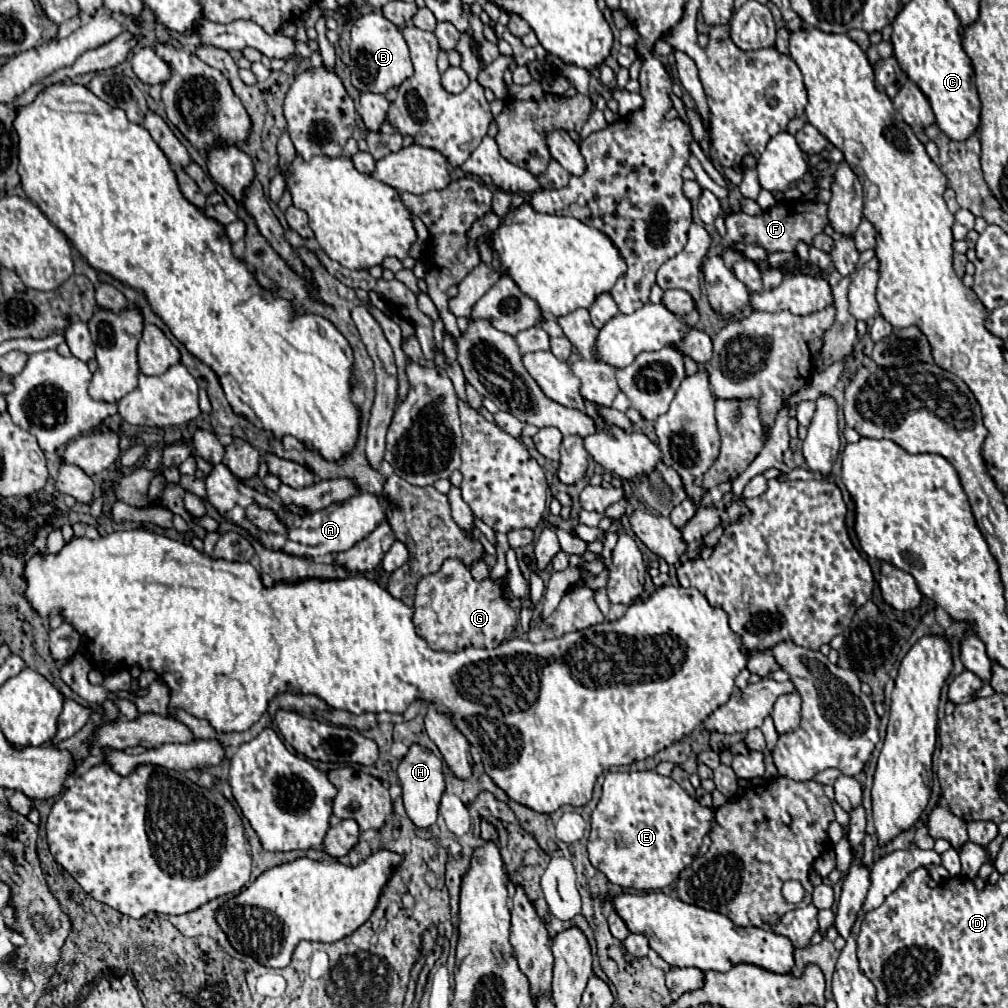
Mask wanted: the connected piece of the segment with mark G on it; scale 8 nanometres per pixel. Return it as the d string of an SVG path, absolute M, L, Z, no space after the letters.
M460 559L444 561L442 569L428 575L416 587L414 625L434 651L462 651L466 647L494 649L516 629L516 611L502 599L502 581L476 581Z

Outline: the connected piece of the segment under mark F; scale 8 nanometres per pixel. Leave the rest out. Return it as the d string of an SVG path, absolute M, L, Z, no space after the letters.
M800 201L800 203L776 203L770 209L764 209L760 215L746 215L742 211L730 213L726 217L726 237L724 245L728 245L732 251L736 243L746 243L746 245L758 245L766 253L776 253L776 251L788 251L796 253L798 241L804 241L808 247L812 247L812 239L824 231L828 225L828 205L826 203L816 203L816 201Z

